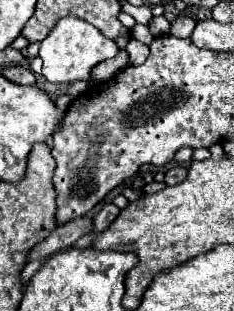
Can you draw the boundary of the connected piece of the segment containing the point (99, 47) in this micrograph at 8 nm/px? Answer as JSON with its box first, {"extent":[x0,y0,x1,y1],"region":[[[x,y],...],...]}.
{"extent":[39,17,119,85],"region":[[[63,17],[53,27],[49,37],[41,41],[39,47],[39,57],[43,59],[43,77],[51,83],[61,83],[61,85],[71,85],[75,81],[89,81],[91,69],[97,63],[115,57],[117,53],[119,47],[115,45],[113,39],[107,39],[105,35],[99,33],[97,27],[79,17]]]}

